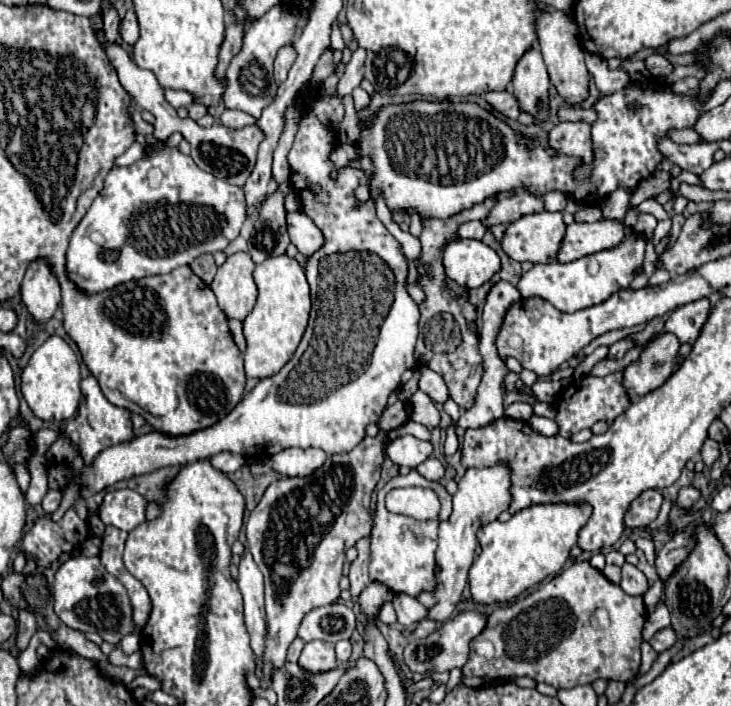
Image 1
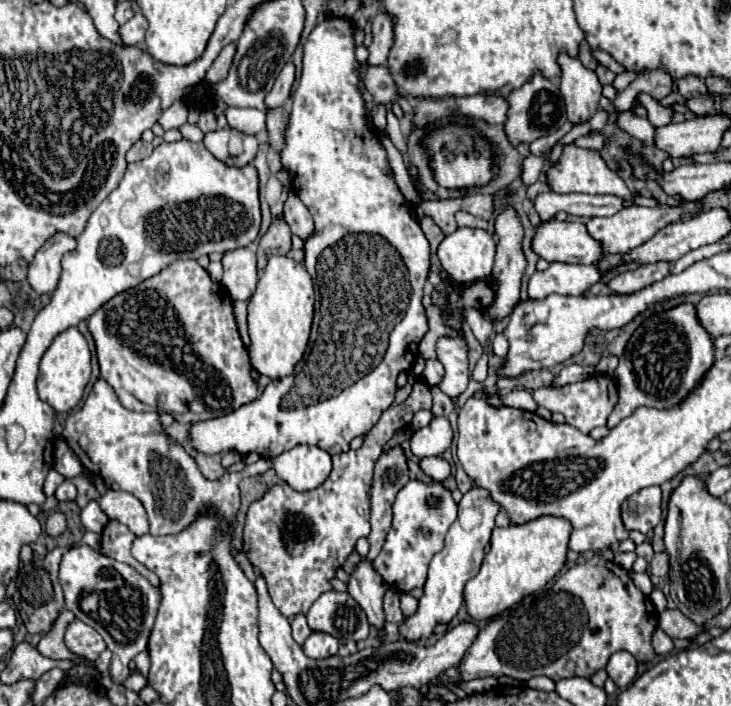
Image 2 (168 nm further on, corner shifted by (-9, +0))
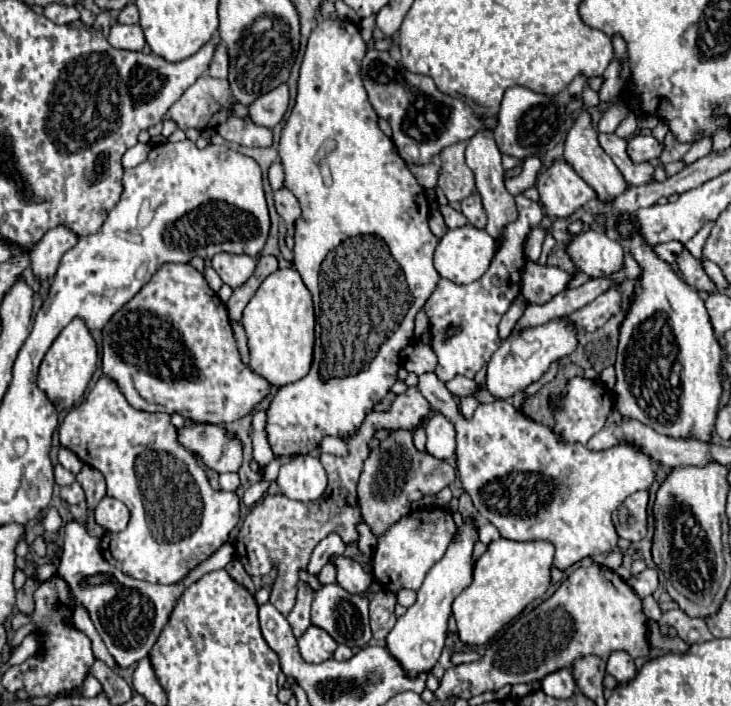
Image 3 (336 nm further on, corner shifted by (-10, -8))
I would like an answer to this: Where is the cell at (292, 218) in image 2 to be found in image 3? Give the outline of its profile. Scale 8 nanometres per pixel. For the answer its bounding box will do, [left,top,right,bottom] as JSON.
[274,188,300,224]

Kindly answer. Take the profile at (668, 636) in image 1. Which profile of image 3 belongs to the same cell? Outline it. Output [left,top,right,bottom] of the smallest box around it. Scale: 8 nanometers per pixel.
[660,608,714,644]

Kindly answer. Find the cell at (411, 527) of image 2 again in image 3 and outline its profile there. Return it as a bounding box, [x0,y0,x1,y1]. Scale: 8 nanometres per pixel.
[372,508,456,594]

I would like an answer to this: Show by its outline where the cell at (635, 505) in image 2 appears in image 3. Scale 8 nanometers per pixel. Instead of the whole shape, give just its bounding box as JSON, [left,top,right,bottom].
[612,490,648,542]

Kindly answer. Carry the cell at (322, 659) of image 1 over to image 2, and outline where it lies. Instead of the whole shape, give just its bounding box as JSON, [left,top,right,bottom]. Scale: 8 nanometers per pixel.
[303,632,339,660]

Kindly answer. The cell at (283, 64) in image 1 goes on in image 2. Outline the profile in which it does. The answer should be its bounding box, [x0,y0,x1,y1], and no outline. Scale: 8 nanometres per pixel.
[265,62,295,108]

